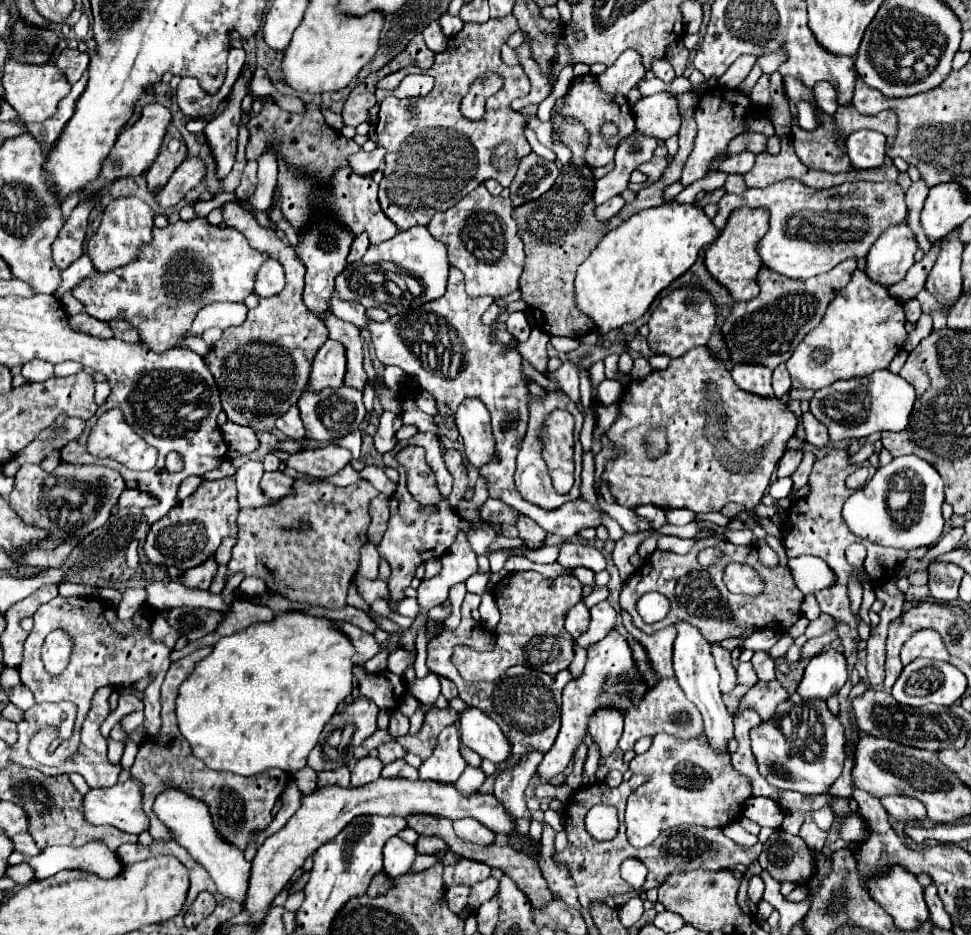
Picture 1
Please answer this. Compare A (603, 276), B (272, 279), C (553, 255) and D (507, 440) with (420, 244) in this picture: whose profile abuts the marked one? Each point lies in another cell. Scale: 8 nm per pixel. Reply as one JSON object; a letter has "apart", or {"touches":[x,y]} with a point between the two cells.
{"A":"apart","B":"apart","C":"apart","D":{"touches":[440,296]}}

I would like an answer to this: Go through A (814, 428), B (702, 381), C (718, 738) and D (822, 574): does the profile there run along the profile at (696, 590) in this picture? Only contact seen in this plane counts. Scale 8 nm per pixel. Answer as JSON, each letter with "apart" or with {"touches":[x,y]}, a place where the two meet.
{"A":"apart","B":{"touches":[760,560]},"C":{"touches":[696,629]},"D":{"touches":[793,580]}}

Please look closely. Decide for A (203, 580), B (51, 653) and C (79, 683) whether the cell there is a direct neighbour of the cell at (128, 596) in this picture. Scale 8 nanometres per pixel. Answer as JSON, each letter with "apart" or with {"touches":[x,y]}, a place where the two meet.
{"A":"apart","B":"apart","C":{"touches":[119,616]}}

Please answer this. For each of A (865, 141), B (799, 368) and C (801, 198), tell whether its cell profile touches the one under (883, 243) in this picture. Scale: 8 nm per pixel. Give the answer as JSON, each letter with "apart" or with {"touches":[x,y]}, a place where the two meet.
{"A":"apart","B":{"touches":[873,281]},"C":{"touches":[879,236]}}

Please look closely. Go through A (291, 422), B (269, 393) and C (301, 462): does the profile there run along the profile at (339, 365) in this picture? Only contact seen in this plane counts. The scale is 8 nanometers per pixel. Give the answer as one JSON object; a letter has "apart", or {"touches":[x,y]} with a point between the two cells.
{"A":"apart","B":{"touches":[313,359]},"C":"apart"}

